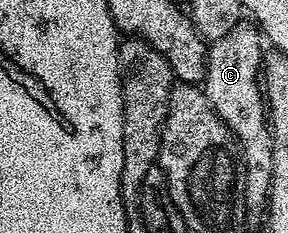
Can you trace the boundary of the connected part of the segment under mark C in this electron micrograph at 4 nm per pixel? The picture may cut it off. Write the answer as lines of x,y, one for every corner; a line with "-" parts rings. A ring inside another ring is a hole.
243,20
220,40
209,43
206,52
206,80
204,89
216,116
238,139
240,153
246,167
246,209
251,215
267,209
272,184
272,136
264,90
260,85
260,71
264,66
264,35
257,25

